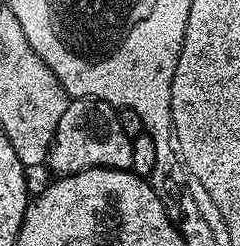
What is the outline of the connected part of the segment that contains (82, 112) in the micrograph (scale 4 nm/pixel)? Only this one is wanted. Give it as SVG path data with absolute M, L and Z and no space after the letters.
M75 98L67 104L67 112L63 112L63 116L59 119L59 128L55 130L53 143L49 149L47 166L48 169L53 169L52 173L57 176L74 174L80 170L99 168L100 166L106 166L112 170L132 170L132 147L133 139L127 136L127 132L123 132L123 128L119 124L117 110L114 106L94 98Z

